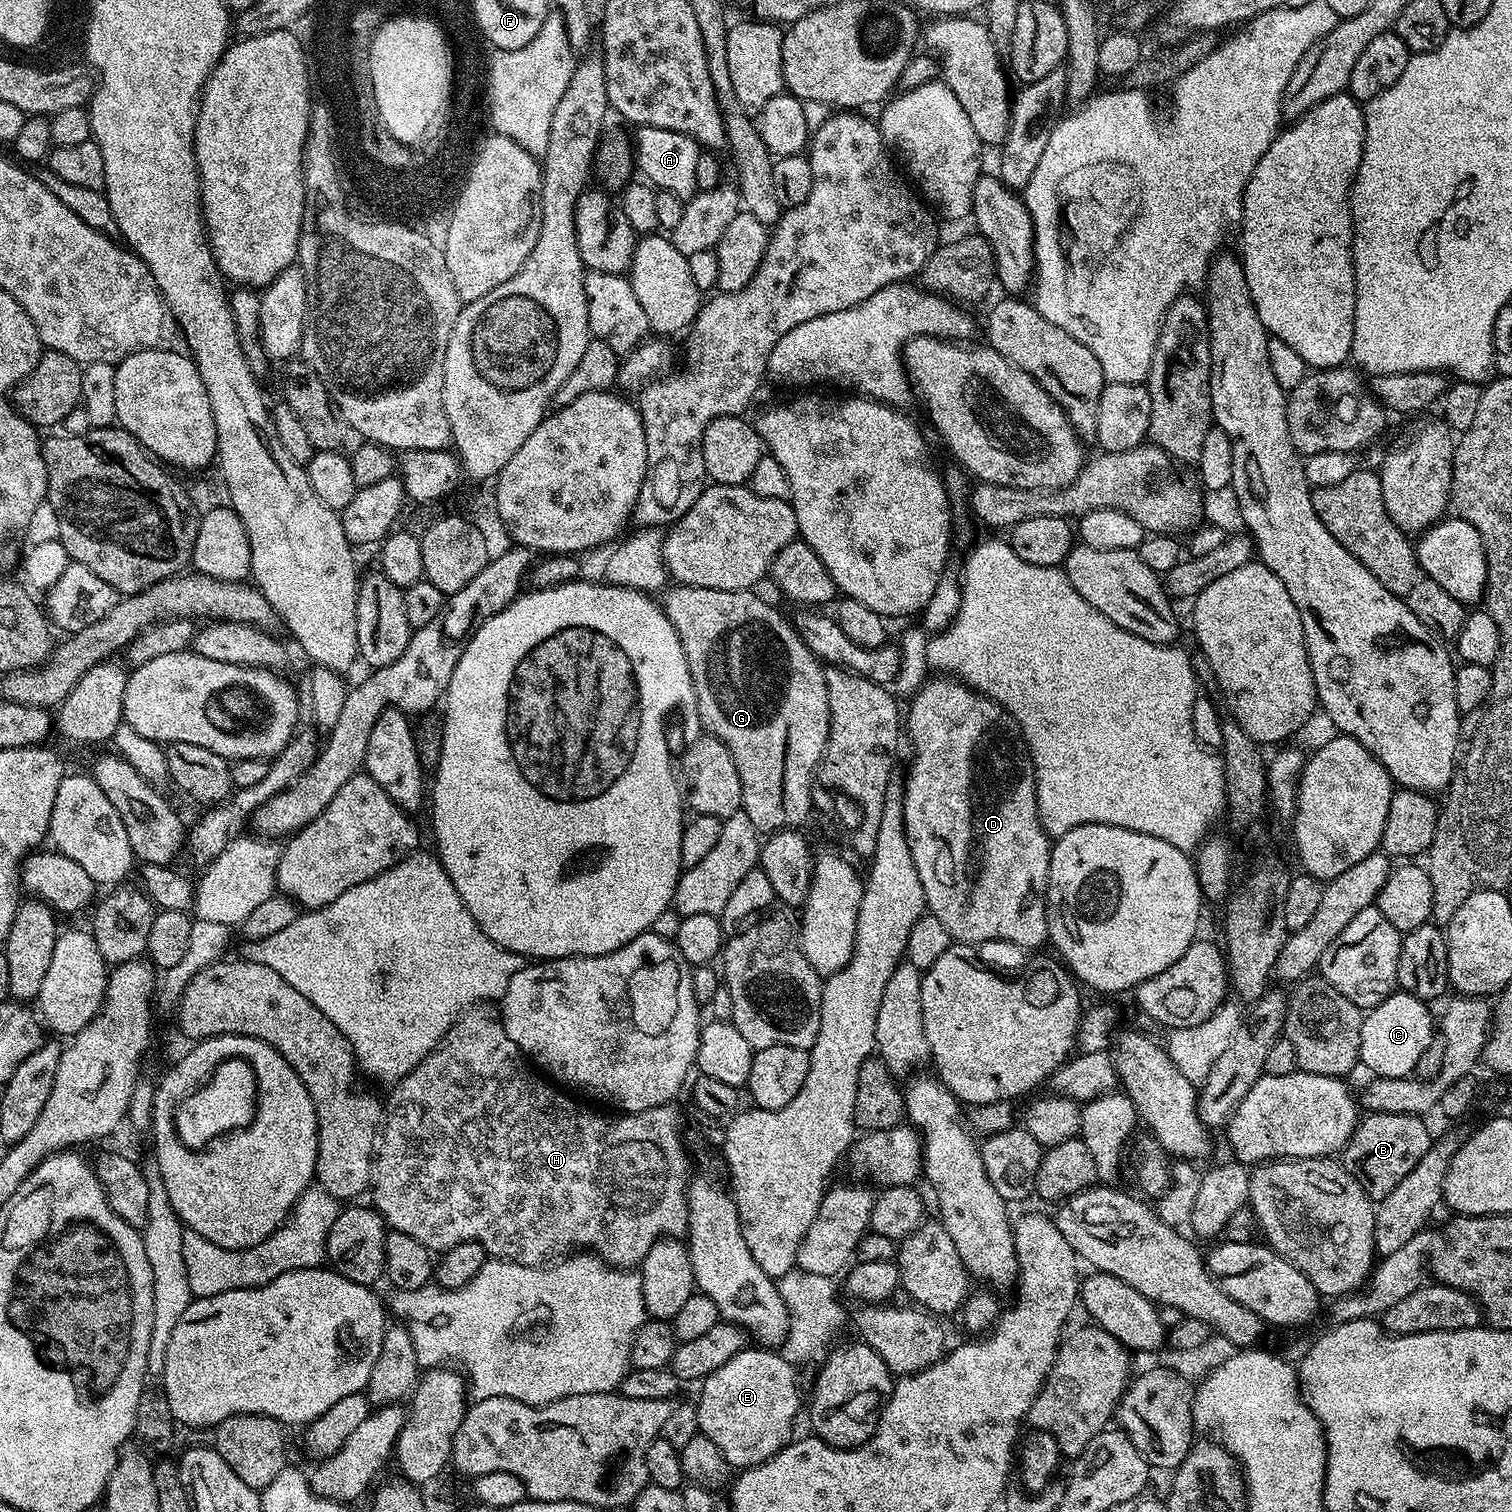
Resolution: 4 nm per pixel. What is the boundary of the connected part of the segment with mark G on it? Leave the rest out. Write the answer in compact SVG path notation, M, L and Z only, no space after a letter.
M688 584L672 586L663 593L662 607L666 618L674 626L678 638L682 642L682 650L686 654L686 662L690 666L690 678L694 682L696 705L700 715L700 727L707 735L716 736L730 750L730 758L734 758L734 767L738 770L738 778L742 782L742 811L754 822L761 834L796 830L800 823L813 811L812 786L816 769L824 758L824 748L828 744L830 730L830 702L826 694L826 678L821 661L804 644L793 621L787 620L776 608L771 608L755 591L735 592L734 590L710 590L709 588L692 588Z

